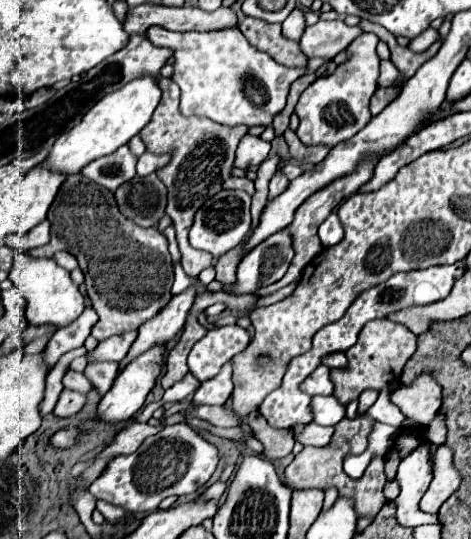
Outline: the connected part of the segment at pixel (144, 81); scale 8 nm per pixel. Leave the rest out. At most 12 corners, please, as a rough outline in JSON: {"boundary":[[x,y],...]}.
{"boundary":[[157,79],[107,93],[55,141],[47,167],[73,175],[149,123]]}

